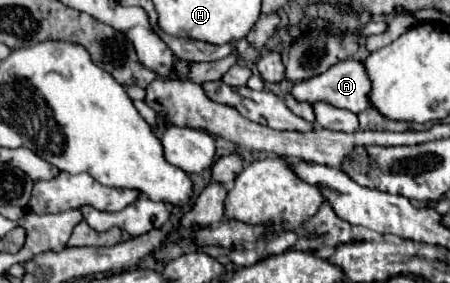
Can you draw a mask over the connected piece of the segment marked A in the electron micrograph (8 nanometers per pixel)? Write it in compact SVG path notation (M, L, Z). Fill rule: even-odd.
M345 59L345 61L335 63L329 71L317 75L317 77L311 77L307 81L301 81L301 83L293 85L291 95L299 101L307 101L307 103L327 101L333 107L341 107L341 109L349 109L353 113L361 113L367 107L371 107L369 89L371 89L371 81L369 81L369 75L365 73L365 65L357 59Z

